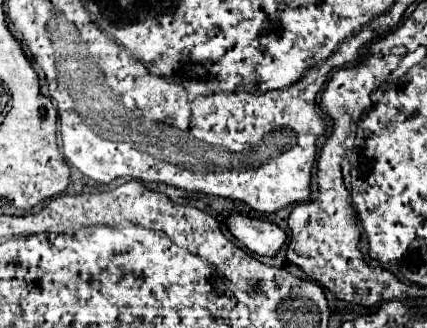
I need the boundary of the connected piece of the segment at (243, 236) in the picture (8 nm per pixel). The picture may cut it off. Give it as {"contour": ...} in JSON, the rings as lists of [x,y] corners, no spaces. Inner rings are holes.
{"contour":[[[231,215],[227,219],[227,229],[249,251],[253,251],[257,255],[267,255],[267,257],[275,255],[287,239],[285,231],[279,229],[275,223],[251,219],[251,217],[243,217],[243,215]]]}

